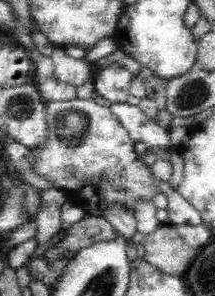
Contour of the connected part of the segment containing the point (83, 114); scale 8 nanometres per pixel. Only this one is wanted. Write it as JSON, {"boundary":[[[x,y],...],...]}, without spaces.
{"boundary":[[[93,99],[54,100],[45,103],[48,126],[48,143],[40,152],[34,153],[37,160],[37,173],[56,182],[67,195],[78,196],[84,202],[86,215],[101,216],[108,204],[126,204],[133,212],[133,201],[136,198],[151,197],[158,193],[152,184],[152,171],[147,167],[142,157],[134,150],[134,141],[130,139],[125,127],[112,114],[108,107],[102,107]]]}

